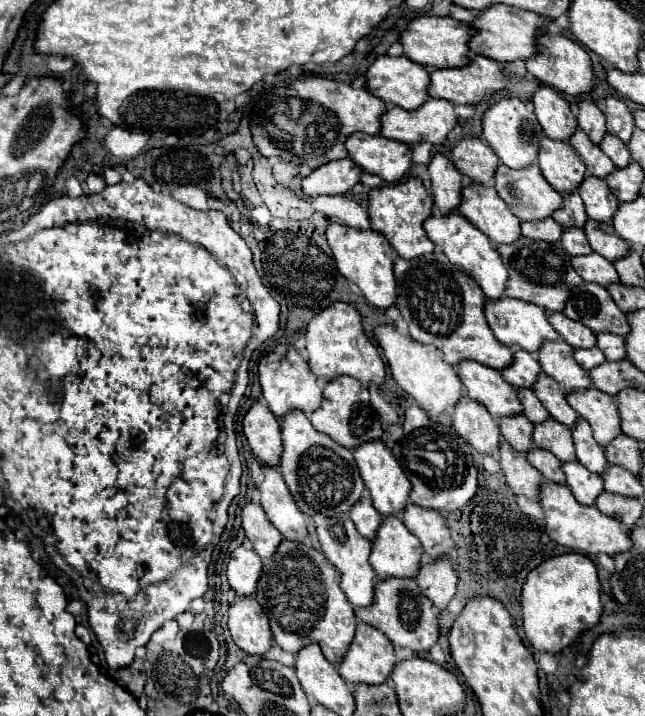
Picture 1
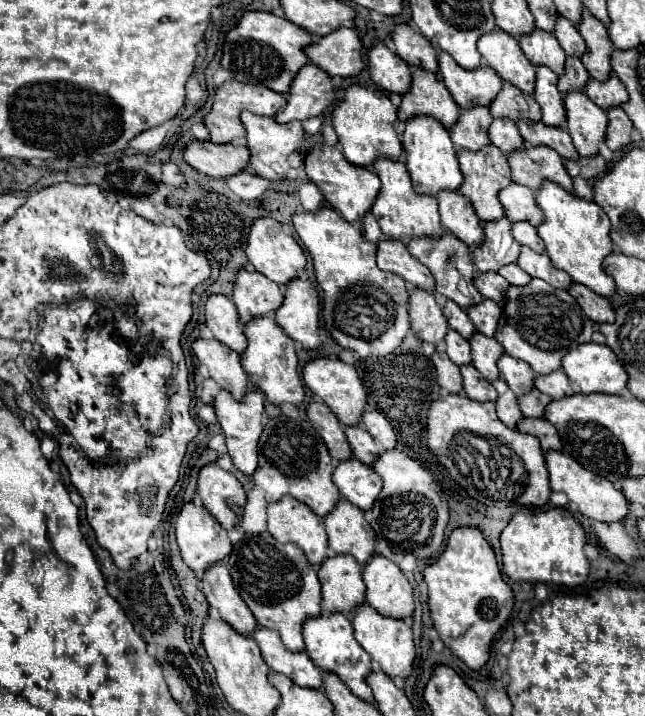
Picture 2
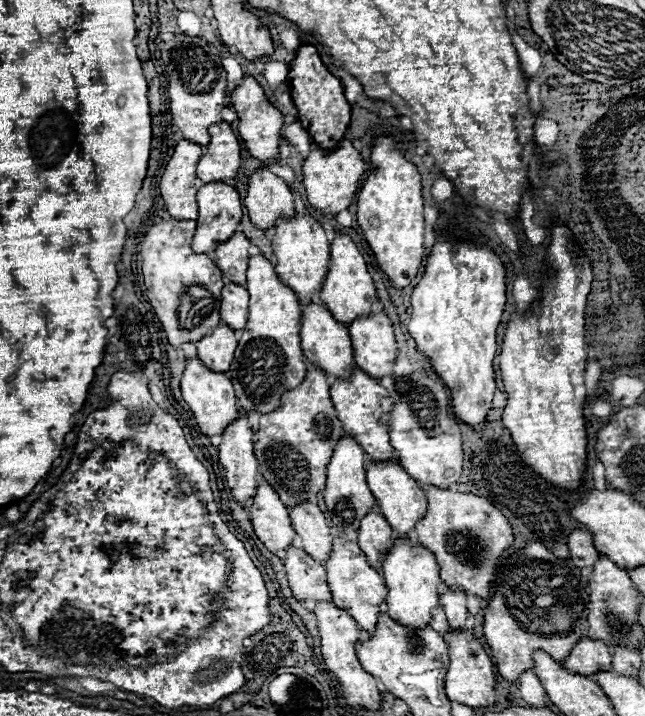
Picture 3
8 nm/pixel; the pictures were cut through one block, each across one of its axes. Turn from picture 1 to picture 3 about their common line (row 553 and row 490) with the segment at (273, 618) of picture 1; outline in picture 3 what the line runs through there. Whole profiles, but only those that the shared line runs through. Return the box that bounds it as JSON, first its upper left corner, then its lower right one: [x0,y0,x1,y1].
[254,364,342,508]

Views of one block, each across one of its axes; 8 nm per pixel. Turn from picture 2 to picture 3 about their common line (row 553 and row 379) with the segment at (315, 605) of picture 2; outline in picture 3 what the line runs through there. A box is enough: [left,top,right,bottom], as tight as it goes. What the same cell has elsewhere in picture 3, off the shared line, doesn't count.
[226,254,306,414]

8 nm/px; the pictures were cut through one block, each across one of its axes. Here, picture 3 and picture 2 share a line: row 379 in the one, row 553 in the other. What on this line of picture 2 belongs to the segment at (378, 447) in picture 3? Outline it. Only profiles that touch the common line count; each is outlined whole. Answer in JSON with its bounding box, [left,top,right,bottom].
[322,498,374,562]

